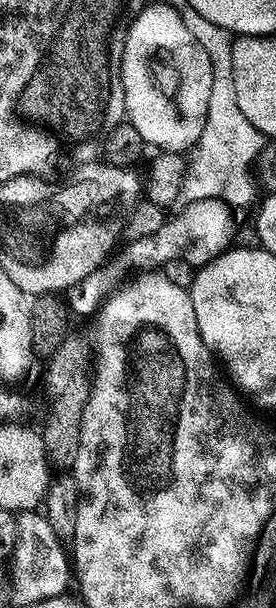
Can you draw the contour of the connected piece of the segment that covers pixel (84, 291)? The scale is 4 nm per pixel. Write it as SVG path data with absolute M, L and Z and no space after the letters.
M195 200L187 203L185 207L186 209L179 216L171 215L166 224L160 226L160 230L156 230L156 234L129 241L125 245L126 249L123 247L113 259L69 289L69 311L75 317L90 315L93 317L101 309L107 297L122 284L120 282L129 274L130 268L158 270L170 260L183 260L197 270L206 264L211 264L219 254L231 247L233 240L230 239L234 236L234 220L230 217L232 212L227 205L221 200Z

